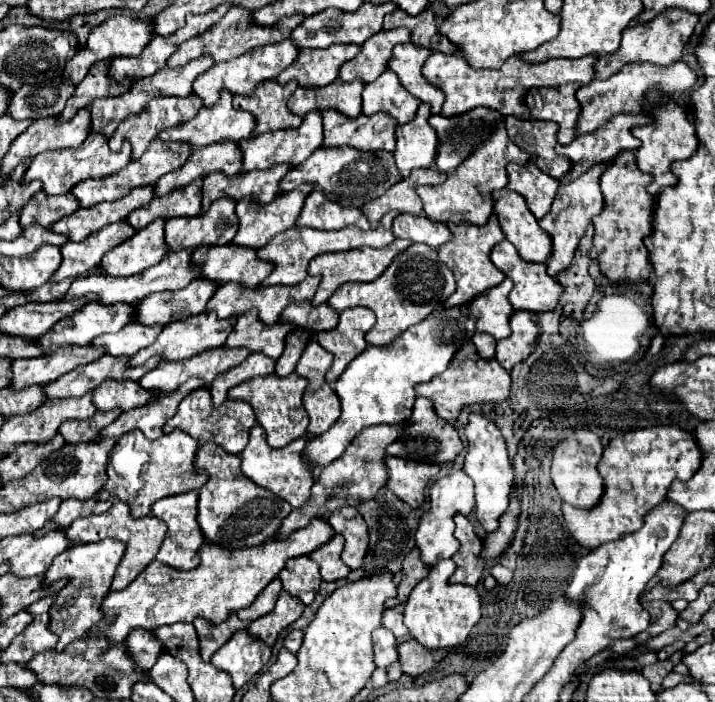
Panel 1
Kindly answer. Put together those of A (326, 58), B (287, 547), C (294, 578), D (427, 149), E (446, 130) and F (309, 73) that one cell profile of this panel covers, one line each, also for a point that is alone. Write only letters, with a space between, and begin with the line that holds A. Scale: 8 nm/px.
A F
B
C
D
E

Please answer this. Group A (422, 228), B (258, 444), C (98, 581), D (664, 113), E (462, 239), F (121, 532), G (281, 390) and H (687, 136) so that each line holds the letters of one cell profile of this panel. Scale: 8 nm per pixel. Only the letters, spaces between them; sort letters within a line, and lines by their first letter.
A
B
C
D H
E
F
G

